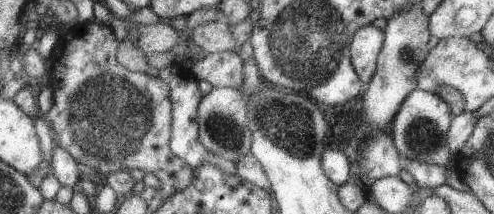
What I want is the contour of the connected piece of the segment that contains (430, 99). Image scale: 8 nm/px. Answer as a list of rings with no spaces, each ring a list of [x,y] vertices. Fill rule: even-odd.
[[[416,88],[405,97],[405,101],[403,101],[401,109],[394,117],[389,131],[391,131],[400,157],[411,159],[411,161],[421,161],[421,163],[427,163],[427,165],[445,167],[449,171],[446,183],[448,186],[461,193],[473,193],[469,189],[469,185],[461,179],[460,172],[449,167],[449,161],[453,155],[442,144],[442,141],[447,137],[447,133],[449,133],[453,118],[449,105],[439,97],[439,94]]]

